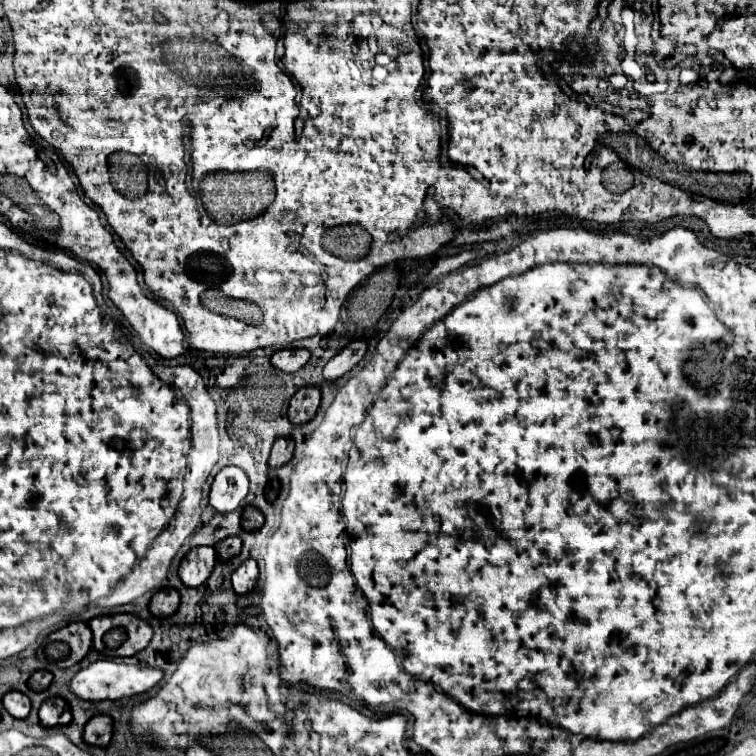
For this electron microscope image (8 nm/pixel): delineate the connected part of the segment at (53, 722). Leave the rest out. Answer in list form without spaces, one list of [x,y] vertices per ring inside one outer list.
[[[52,698],[46,700],[40,708],[40,724],[44,728],[56,728],[56,726],[66,726],[72,722],[70,706],[62,698]]]

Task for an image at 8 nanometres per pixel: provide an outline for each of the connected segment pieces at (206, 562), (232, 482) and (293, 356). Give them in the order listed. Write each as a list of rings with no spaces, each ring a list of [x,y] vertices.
[[[210,546],[192,548],[178,568],[178,576],[188,588],[198,588],[208,580],[216,564],[216,552]]]
[[[226,466],[222,468],[210,490],[210,506],[214,506],[218,512],[232,512],[240,506],[240,502],[248,494],[248,476],[238,466]]]
[[[280,350],[280,352],[274,352],[272,356],[272,366],[276,366],[278,370],[284,370],[284,372],[296,372],[300,370],[310,358],[310,352],[308,350]]]

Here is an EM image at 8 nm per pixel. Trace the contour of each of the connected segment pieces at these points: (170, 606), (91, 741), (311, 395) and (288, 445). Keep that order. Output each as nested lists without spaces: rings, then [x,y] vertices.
[[[162,588],[152,596],[148,608],[154,616],[166,618],[178,610],[178,604],[180,604],[180,594],[174,588]]]
[[[94,716],[86,724],[82,738],[88,746],[106,748],[110,744],[110,738],[112,738],[112,718],[110,716]]]
[[[304,386],[296,392],[296,398],[290,400],[288,408],[288,420],[292,424],[306,424],[314,418],[316,410],[320,406],[320,390],[314,386]]]
[[[278,438],[272,446],[270,458],[268,458],[268,466],[276,468],[276,466],[284,466],[286,462],[290,462],[294,452],[294,440],[292,438]]]

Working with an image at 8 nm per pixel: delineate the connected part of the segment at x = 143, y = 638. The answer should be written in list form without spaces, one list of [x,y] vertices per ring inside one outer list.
[[[134,614],[100,616],[88,622],[92,630],[92,648],[108,658],[134,656],[148,646],[152,628]]]

